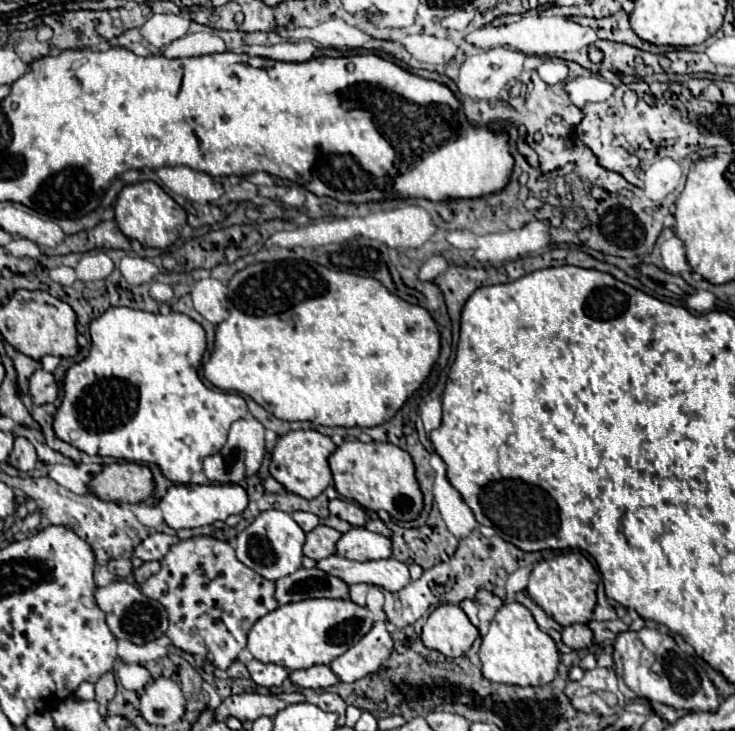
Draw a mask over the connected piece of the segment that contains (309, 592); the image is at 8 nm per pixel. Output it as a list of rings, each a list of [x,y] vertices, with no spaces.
[[[299,569],[275,581],[275,599],[279,605],[301,601],[307,597],[349,599],[349,587],[341,579],[327,575],[319,569]]]

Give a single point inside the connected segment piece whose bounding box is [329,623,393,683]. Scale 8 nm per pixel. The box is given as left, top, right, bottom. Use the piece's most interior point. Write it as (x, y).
(365, 657)

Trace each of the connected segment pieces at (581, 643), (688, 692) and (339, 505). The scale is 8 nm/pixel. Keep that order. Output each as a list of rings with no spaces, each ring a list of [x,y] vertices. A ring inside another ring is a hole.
[[[569,625],[561,631],[561,641],[571,649],[587,649],[593,643],[593,635],[587,625]]]
[[[643,627],[641,631],[619,633],[613,643],[613,661],[615,673],[639,697],[689,711],[715,711],[719,707],[717,691],[703,667],[697,665],[697,659],[683,653],[673,637],[663,635],[657,629]]]
[[[331,499],[329,501],[329,511],[331,511],[331,515],[351,523],[353,527],[363,527],[365,521],[367,521],[367,515],[361,509],[361,505],[359,503],[349,503],[345,499]]]

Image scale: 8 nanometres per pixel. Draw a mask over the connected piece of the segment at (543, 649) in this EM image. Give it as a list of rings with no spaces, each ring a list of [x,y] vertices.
[[[505,603],[497,611],[489,633],[481,641],[479,655],[483,663],[483,675],[489,681],[519,687],[539,687],[551,683],[559,665],[559,651],[555,641],[537,627],[531,611],[521,603]]]

